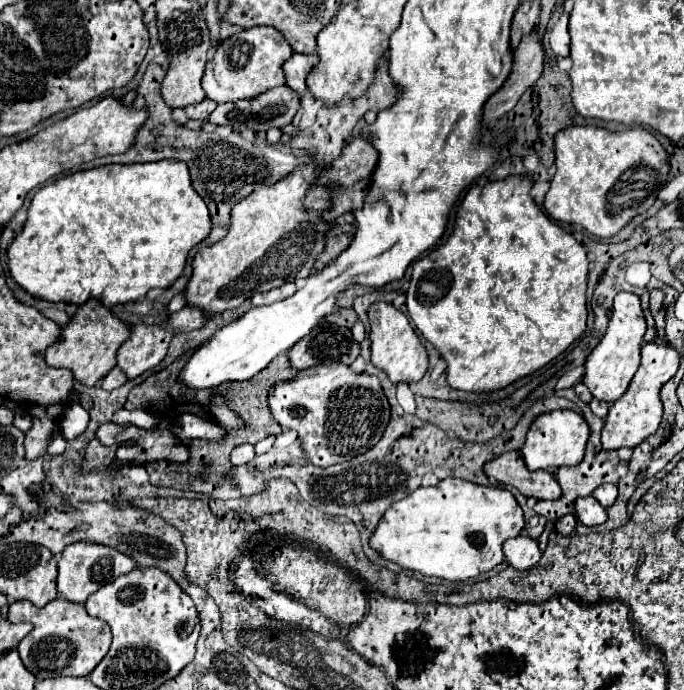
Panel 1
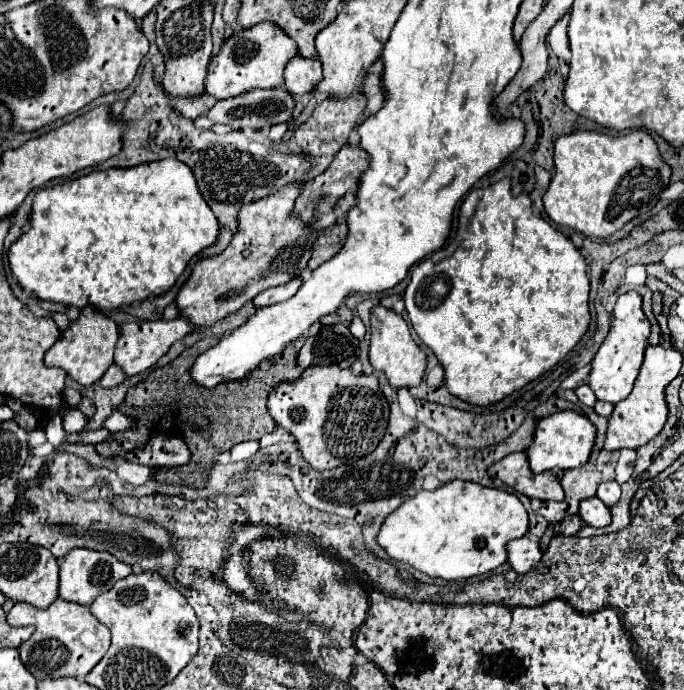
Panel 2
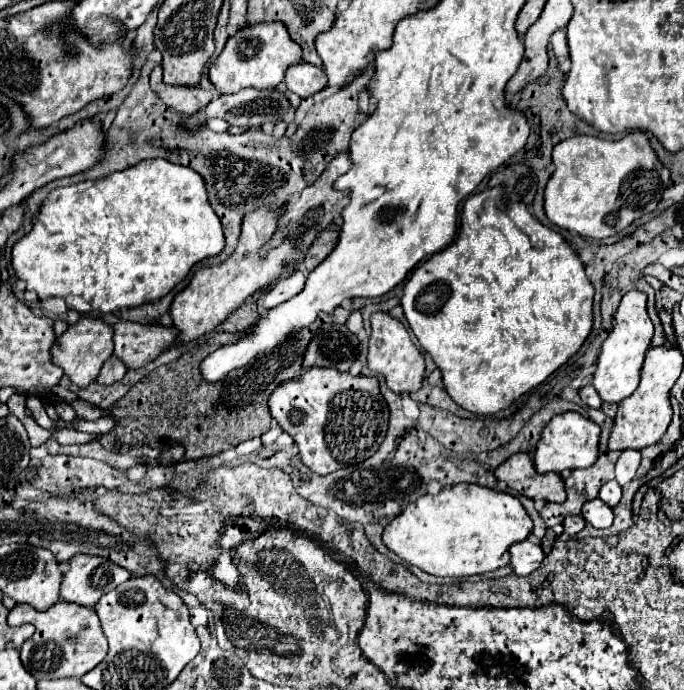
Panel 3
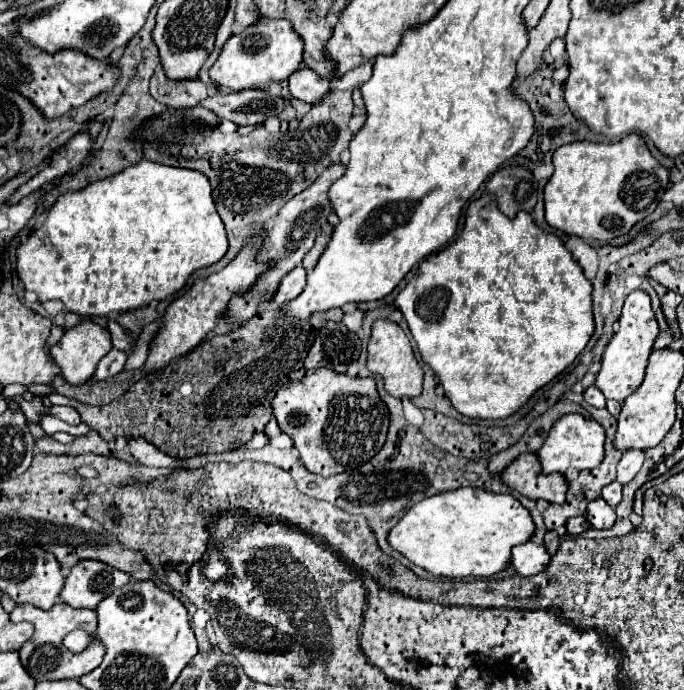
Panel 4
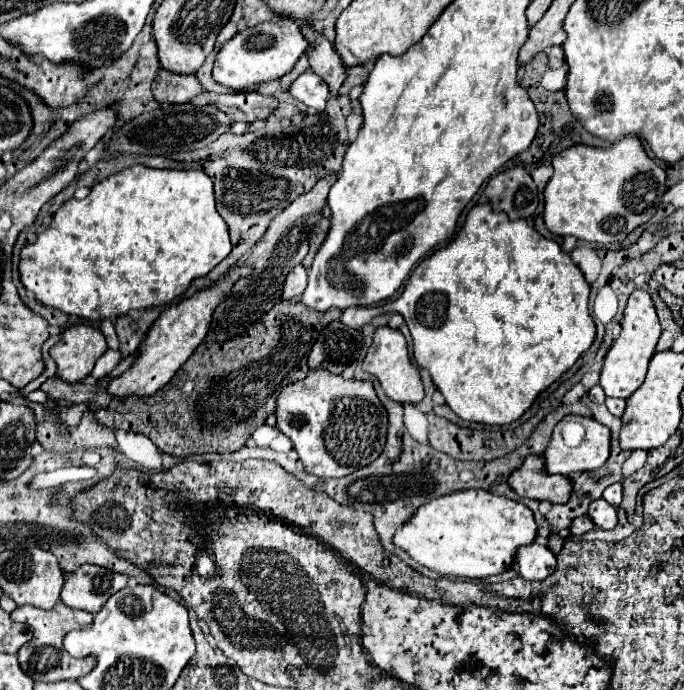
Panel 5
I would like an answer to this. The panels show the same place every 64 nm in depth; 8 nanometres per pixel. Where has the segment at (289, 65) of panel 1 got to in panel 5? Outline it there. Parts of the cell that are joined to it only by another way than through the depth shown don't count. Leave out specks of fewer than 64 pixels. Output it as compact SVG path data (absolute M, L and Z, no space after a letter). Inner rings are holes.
M306 70L290 84L290 94L296 100L304 102L308 108L322 112L326 108L330 90L328 90L328 84L320 76L314 76L314 72Z

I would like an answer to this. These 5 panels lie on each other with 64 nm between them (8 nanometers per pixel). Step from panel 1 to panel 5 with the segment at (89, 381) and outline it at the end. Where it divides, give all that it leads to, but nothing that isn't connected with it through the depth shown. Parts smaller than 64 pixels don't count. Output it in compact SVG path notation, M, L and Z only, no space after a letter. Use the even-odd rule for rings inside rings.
M76 324L62 332L60 342L50 350L50 356L58 364L58 376L70 384L84 380L94 362L108 350L102 332L88 324Z

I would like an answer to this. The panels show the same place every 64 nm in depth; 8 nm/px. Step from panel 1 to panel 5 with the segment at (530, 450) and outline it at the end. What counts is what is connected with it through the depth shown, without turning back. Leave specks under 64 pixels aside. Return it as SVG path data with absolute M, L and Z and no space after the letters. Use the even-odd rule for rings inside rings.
M566 416L566 418L560 420L560 424L552 432L552 438L550 438L550 444L548 444L546 452L542 454L544 464L546 464L546 472L568 476L574 470L580 470L580 472L596 470L608 460L608 456L610 456L610 430L606 426L602 426L598 422L590 422L590 420L592 418L584 418L584 416ZM568 422L582 424L582 428L586 430L586 434L584 434L584 438L578 446L568 446L568 442L564 440L564 428L566 428Z

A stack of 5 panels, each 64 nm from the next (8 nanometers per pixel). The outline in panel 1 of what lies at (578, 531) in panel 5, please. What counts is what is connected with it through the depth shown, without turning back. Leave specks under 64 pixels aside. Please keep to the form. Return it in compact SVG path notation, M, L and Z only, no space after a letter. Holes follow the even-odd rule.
M566 514L566 516L562 516L562 520L558 520L558 522L554 524L554 528L556 528L556 532L562 534L562 536L572 534L574 528L576 528L576 518L574 518L574 514Z

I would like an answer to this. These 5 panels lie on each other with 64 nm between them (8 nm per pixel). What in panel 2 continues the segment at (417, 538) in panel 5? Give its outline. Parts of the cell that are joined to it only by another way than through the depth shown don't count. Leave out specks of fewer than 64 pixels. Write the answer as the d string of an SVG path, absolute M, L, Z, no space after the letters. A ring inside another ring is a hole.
M450 480L436 490L420 490L400 504L378 532L378 544L398 562L444 578L466 580L490 572L506 562L506 542L528 532L528 514L522 502L504 490L474 482Z

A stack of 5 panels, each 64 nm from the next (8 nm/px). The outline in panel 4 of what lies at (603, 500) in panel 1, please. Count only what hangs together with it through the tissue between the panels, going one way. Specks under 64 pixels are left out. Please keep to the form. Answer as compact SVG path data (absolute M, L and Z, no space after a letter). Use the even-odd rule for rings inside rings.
M610 482L608 486L604 486L602 490L602 498L614 508L620 500L622 500L622 486L618 482Z

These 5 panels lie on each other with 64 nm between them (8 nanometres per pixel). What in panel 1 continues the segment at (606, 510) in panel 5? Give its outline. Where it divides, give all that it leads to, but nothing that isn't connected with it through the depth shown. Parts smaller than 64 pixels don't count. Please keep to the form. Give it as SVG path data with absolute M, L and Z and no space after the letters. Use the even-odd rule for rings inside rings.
M586 496L574 502L574 516L584 526L598 526L606 522L606 508L602 508L596 498Z

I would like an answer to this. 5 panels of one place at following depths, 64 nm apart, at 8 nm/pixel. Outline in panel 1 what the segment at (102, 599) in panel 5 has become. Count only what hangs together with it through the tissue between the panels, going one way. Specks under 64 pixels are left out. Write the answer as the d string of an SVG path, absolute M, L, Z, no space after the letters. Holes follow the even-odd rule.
M86 540L68 544L58 558L58 594L70 602L84 604L86 598L100 586L134 568L136 568L134 560L130 560L130 556L118 552L116 548L106 548L104 544L94 544Z

